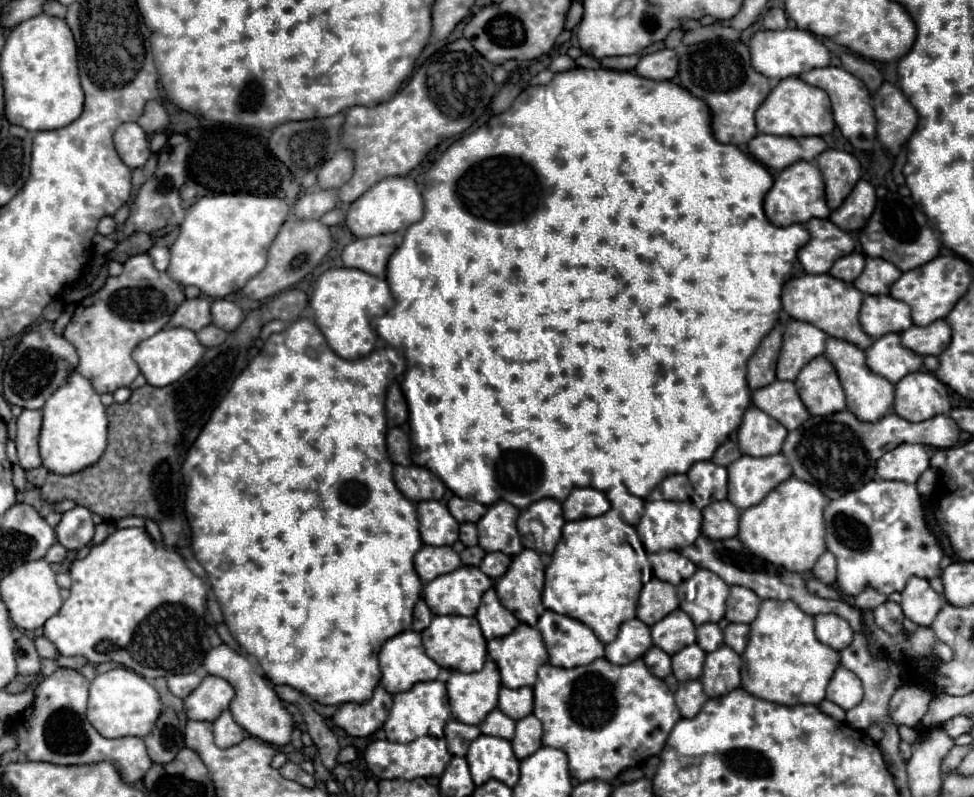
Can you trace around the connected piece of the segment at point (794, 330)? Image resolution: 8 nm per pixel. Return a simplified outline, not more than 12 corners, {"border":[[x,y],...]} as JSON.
{"border":[[789,319],[777,379],[795,381],[825,351],[827,333]]}

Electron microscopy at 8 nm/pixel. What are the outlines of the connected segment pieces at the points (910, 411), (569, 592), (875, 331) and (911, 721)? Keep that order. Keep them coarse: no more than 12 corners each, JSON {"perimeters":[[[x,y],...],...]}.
{"perimeters":[[[929,371],[895,385],[895,413],[919,423],[951,411]],[[613,507],[567,521],[545,609],[611,643],[653,576]],[[865,295],[859,321],[873,339],[913,325],[907,303]],[[903,685],[891,697],[891,723],[915,727],[933,695]]]}

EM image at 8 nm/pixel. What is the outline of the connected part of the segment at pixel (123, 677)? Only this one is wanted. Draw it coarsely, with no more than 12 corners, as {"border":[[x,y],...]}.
{"border":[[117,667],[91,681],[87,719],[103,737],[145,737],[163,703]]}

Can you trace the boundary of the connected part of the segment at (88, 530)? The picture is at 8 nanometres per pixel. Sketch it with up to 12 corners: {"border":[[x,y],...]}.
{"border":[[85,507],[65,511],[57,541],[71,551],[85,547],[95,531]]}

